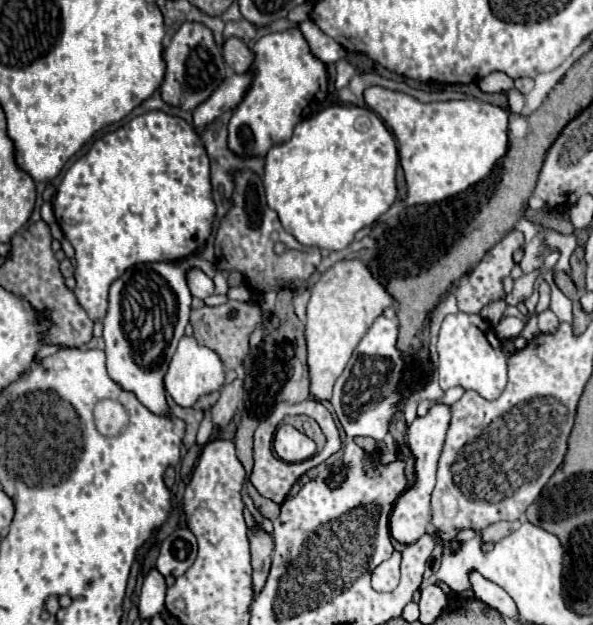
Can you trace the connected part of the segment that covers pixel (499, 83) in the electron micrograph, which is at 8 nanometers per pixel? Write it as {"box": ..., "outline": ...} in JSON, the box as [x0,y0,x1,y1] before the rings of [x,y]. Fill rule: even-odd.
{"box":[479,72,513,94],"outline":[[[493,72],[489,76],[485,76],[481,82],[479,82],[479,88],[487,94],[493,94],[493,92],[509,92],[513,88],[513,80],[509,76],[505,76],[503,72]]]}

